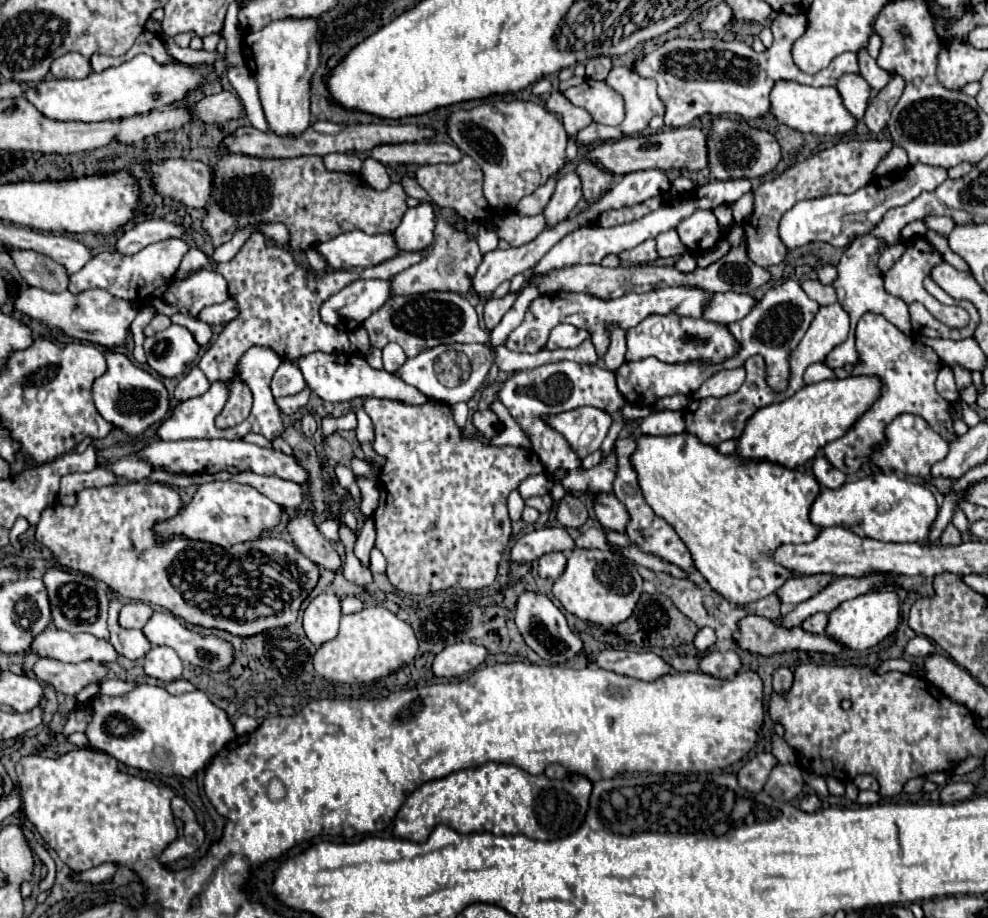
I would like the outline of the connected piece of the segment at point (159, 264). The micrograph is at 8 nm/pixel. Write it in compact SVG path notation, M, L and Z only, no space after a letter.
M168 238L168 240L162 240L162 242L142 248L134 256L120 256L120 252L102 252L102 254L94 256L80 272L70 276L68 290L82 292L86 288L104 288L110 294L130 300L130 302L146 300L158 286L168 284L168 280L172 280L182 256L188 250L190 250L190 246L184 240Z

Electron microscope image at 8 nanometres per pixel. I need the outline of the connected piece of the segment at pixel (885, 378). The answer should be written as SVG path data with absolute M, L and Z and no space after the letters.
M864 314L856 328L856 348L862 358L862 364L852 368L854 376L878 376L882 382L880 398L852 424L852 428L838 440L824 446L826 460L844 474L854 474L860 470L862 462L868 460L874 446L880 444L882 432L886 424L890 424L896 416L910 412L922 416L942 438L954 440L956 434L952 430L950 404L936 392L936 376L942 368L942 360L938 354L910 336L904 336L896 326L892 326L884 316Z

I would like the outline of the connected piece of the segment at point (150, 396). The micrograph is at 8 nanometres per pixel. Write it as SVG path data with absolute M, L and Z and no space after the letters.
M106 350L106 362L108 362L108 372L100 376L92 388L94 404L100 416L130 438L138 438L150 426L164 422L164 418L170 414L170 394L166 386L158 378L142 370L140 366L132 364L120 352Z

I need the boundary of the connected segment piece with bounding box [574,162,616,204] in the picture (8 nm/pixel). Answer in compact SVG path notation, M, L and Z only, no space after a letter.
M580 162L574 172L580 176L582 180L582 192L584 192L584 200L588 204L596 202L602 198L602 194L606 190L610 190L610 186L614 184L616 176L606 172L606 170L600 170L598 166L590 164L590 162Z

